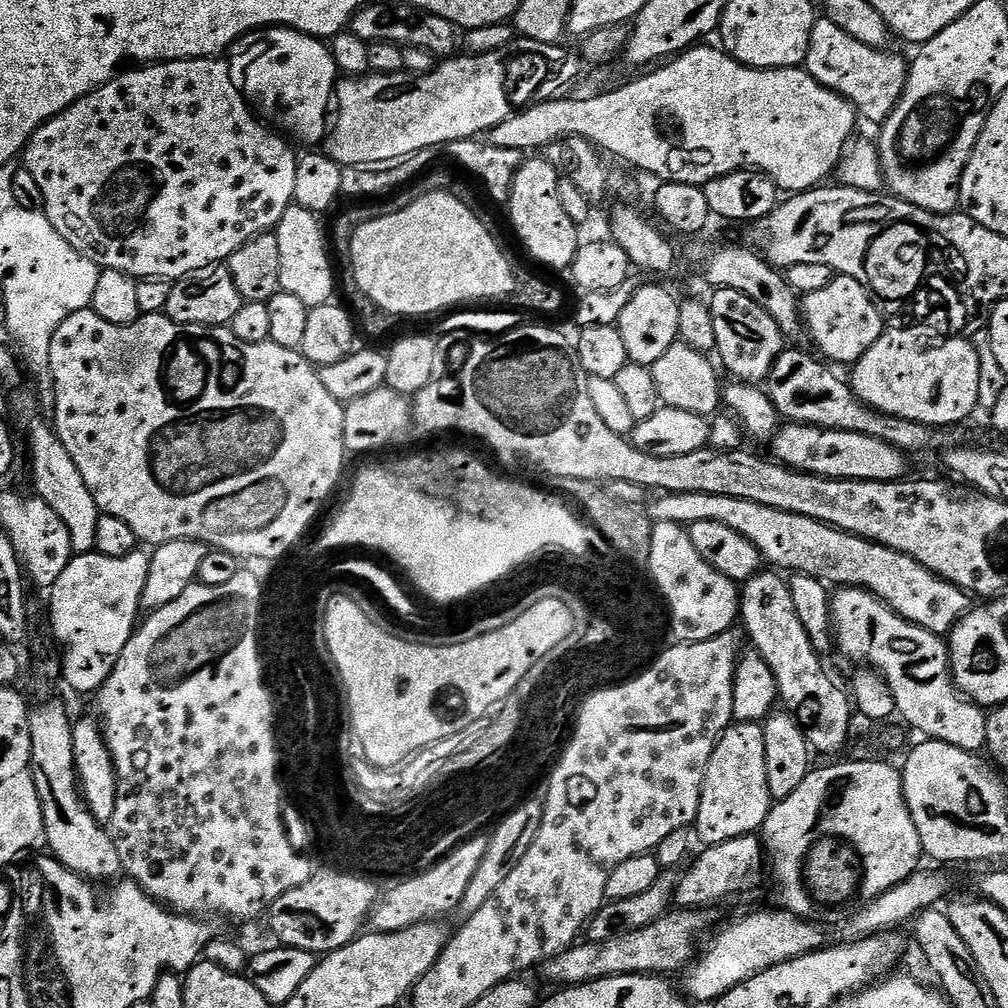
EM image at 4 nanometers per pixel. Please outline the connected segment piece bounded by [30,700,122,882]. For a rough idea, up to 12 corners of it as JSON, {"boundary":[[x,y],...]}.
{"boundary":[[31,709],[47,851],[89,882],[121,875],[109,829],[80,797],[73,721]]}

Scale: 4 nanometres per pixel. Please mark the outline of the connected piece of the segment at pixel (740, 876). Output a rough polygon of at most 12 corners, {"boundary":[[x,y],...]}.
{"boundary":[[756,834],[713,844],[675,881],[680,908],[712,908],[760,880]]}

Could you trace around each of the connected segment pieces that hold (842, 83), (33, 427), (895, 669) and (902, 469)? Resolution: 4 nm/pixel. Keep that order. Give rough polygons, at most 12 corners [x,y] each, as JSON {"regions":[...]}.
{"regions":[[[820,18],[803,67],[880,126],[910,64]],[[29,392],[12,408],[28,431],[32,484],[70,530],[93,551],[102,514],[74,458]],[[863,588],[831,597],[835,647],[867,663],[899,719],[983,753],[988,716],[947,643]],[[785,423],[771,455],[831,480],[890,482],[909,457],[873,436]]]}

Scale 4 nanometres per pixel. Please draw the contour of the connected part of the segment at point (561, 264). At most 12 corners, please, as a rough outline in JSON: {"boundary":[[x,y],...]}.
{"boundary":[[525,159],[506,211],[524,248],[571,269],[581,229],[560,193],[561,171]]}

